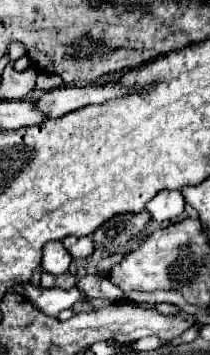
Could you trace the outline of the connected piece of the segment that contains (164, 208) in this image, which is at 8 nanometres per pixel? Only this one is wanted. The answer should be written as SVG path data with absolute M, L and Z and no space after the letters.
M163 190L145 204L145 210L151 214L151 220L157 224L177 220L183 214L185 200L179 190Z

